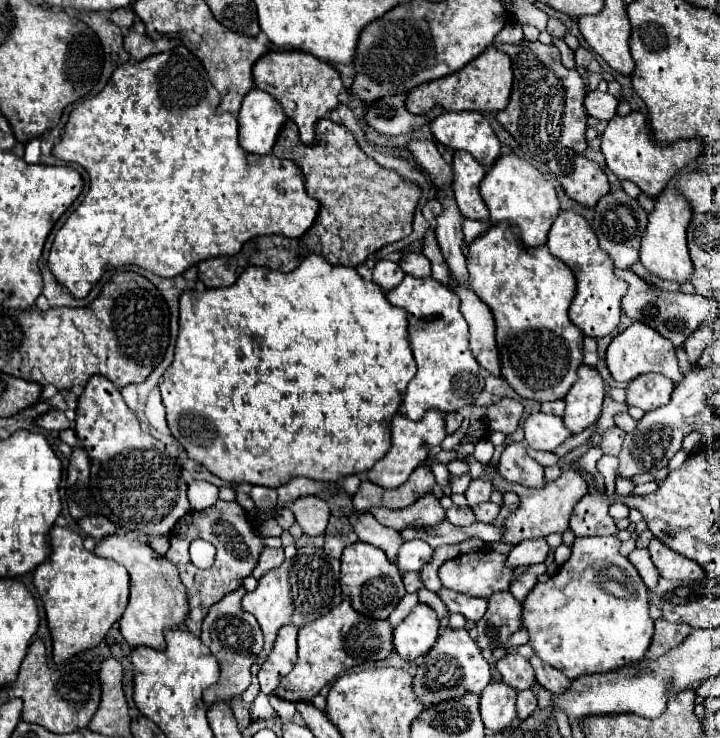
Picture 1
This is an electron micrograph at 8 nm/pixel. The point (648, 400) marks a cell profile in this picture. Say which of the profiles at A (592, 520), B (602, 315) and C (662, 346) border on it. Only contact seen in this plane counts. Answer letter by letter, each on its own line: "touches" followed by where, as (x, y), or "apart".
A: apart
B: apart
C: touches (649, 373)

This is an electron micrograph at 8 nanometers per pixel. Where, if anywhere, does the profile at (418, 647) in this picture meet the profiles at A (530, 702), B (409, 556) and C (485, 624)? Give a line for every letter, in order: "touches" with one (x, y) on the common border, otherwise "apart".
A: apart
B: apart
C: apart

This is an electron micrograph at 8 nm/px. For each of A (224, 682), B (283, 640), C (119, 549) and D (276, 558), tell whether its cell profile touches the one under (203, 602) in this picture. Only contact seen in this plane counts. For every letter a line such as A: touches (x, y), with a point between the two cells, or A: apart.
A: touches (213, 605)
B: apart
C: touches (184, 587)
D: touches (257, 561)

